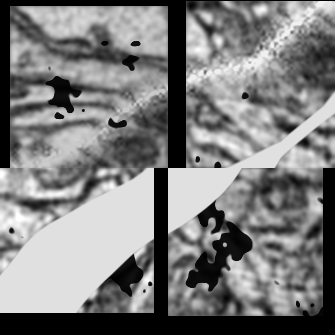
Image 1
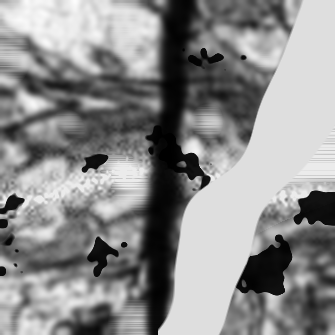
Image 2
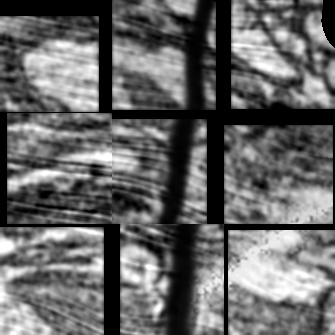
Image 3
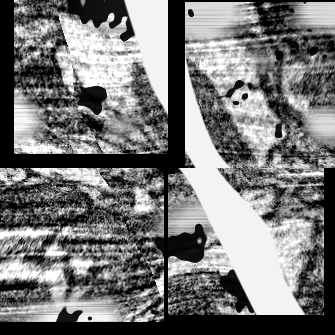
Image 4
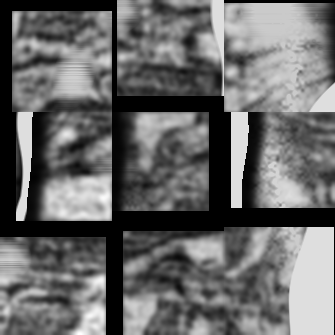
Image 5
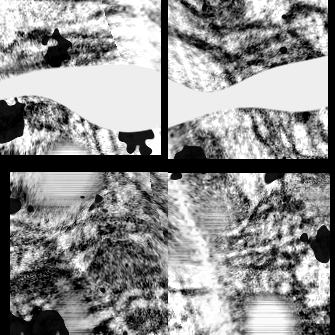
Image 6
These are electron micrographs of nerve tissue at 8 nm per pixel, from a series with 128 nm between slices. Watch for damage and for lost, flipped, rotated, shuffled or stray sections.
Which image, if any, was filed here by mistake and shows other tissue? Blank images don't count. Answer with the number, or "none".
none

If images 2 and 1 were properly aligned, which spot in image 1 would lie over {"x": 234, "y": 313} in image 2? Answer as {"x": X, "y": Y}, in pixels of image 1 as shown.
{"x": 195, "y": 298}

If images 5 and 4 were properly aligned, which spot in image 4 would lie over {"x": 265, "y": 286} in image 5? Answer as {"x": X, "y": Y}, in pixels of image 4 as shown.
{"x": 319, "y": 162}

